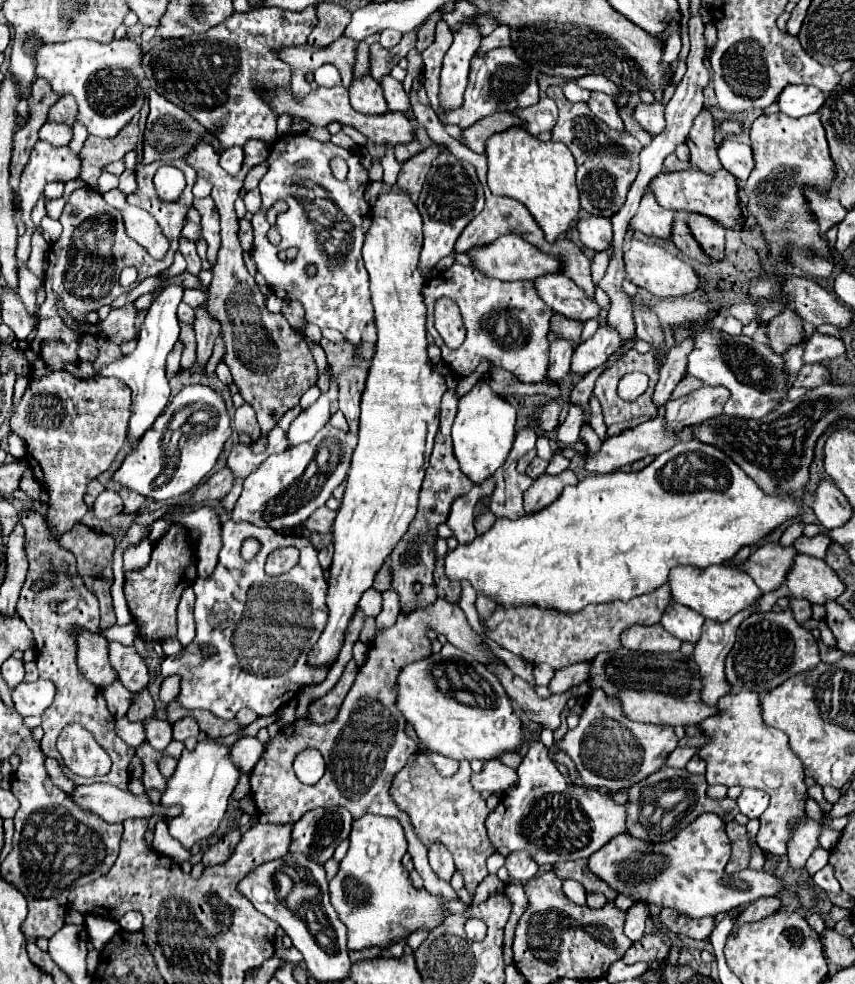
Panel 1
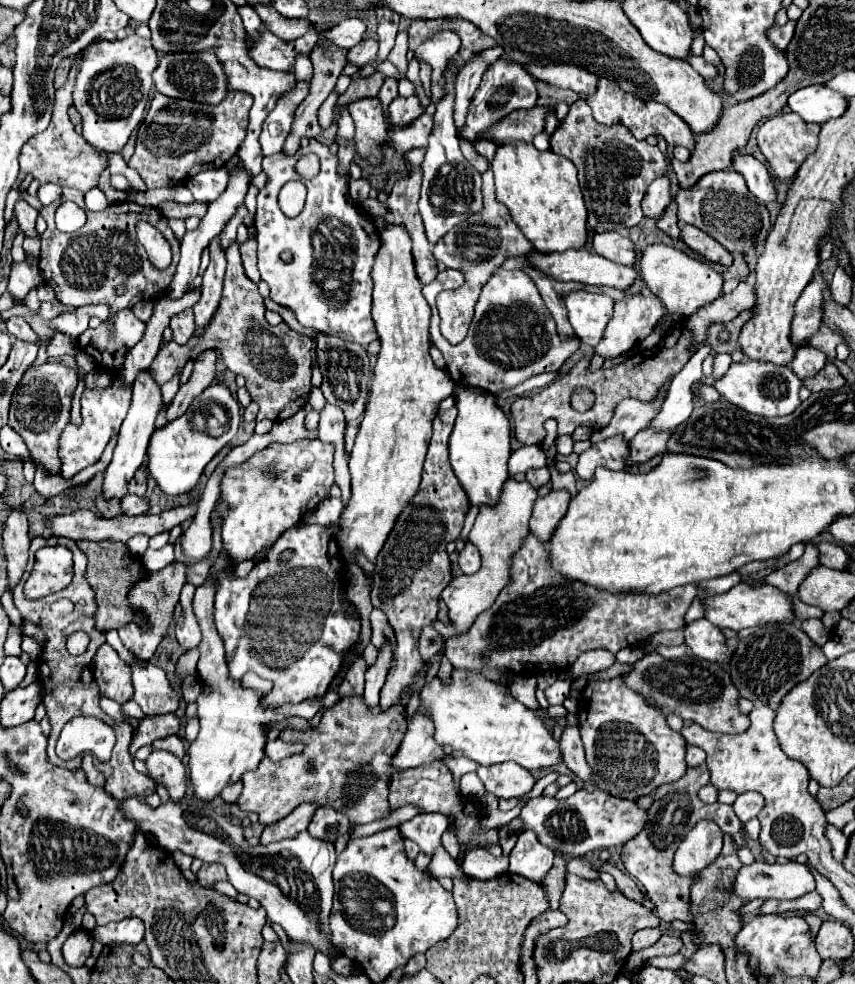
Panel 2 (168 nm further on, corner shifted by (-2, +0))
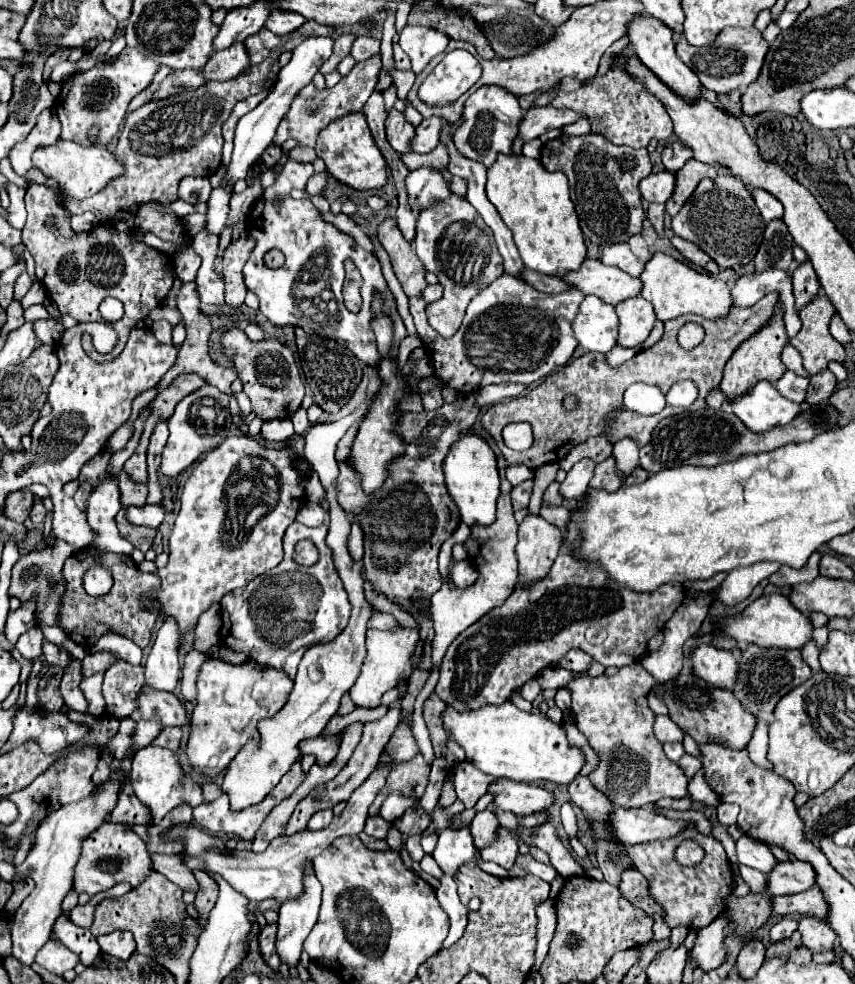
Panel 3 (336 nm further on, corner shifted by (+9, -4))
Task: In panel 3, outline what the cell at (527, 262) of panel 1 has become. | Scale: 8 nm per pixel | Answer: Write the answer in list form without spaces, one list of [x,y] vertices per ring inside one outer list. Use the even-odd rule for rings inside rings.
[[[585,260],[577,272],[565,276],[565,282],[577,288],[583,288],[585,294],[599,296],[603,302],[617,306],[627,298],[635,298],[641,294],[641,280],[631,278],[627,272],[605,266],[599,260]]]

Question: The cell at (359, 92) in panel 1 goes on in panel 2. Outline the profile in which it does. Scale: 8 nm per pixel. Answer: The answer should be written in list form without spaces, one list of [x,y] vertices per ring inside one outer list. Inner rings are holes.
[[[360,98],[350,104],[350,114],[356,126],[356,152],[368,158],[372,164],[380,164],[382,152],[380,146],[384,144],[384,136],[388,130],[384,110],[378,98]]]

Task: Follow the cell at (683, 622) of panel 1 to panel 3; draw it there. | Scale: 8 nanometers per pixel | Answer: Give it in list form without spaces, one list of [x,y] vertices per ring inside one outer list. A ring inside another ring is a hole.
[[[701,644],[693,654],[693,672],[715,688],[733,690],[739,674],[737,660],[731,652]]]

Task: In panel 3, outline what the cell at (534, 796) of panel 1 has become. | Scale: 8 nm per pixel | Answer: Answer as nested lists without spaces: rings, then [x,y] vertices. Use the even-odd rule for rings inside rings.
[[[615,808],[611,816],[611,826],[611,832],[621,844],[633,846],[653,840],[669,840],[689,828],[689,822],[669,820],[663,814],[657,814],[653,808]]]

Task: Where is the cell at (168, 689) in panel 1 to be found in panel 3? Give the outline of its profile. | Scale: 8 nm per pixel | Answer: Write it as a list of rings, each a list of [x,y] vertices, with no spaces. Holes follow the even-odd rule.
[[[213,604],[209,612],[205,612],[195,628],[195,650],[207,652],[213,644],[219,642],[219,628],[221,628],[221,616],[219,606]]]

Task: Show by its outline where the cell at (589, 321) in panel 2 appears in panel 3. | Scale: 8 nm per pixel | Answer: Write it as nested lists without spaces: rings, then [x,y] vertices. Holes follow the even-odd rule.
[[[587,296],[581,302],[579,314],[573,320],[573,332],[585,350],[607,354],[617,346],[619,318],[611,304],[597,300],[597,296]]]

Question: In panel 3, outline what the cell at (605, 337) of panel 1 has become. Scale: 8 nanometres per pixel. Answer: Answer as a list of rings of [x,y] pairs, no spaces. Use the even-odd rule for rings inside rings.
[[[637,296],[625,300],[625,304],[619,304],[615,310],[619,316],[619,346],[633,348],[643,344],[655,324],[653,306],[643,296]]]

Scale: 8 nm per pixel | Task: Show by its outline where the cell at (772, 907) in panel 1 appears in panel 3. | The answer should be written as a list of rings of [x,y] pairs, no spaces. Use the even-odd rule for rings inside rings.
[[[815,884],[813,888],[799,892],[799,894],[789,894],[789,896],[775,896],[773,898],[773,912],[779,916],[789,916],[789,914],[799,914],[799,916],[815,916],[821,920],[827,920],[829,906],[823,898],[821,888]]]

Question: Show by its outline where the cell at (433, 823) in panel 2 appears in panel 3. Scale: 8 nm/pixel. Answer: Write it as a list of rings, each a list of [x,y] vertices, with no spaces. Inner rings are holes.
[[[367,816],[367,822],[365,822],[365,834],[367,836],[373,836],[373,838],[385,838],[385,832],[389,830],[389,822],[385,822],[381,816]]]

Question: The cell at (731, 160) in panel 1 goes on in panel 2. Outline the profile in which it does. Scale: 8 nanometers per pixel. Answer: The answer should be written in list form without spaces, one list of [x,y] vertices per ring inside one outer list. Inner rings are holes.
[[[736,152],[732,156],[732,168],[744,176],[744,180],[748,184],[748,190],[758,200],[764,200],[764,202],[774,202],[776,200],[776,188],[772,184],[772,178],[770,178],[766,166],[760,160],[756,160],[750,154]]]

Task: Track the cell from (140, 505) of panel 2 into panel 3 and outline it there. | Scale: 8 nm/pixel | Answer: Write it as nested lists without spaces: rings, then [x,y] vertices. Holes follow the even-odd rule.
[[[141,506],[141,508],[127,508],[127,520],[131,524],[137,524],[137,526],[147,526],[147,528],[159,528],[161,522],[165,518],[165,508],[163,506]]]

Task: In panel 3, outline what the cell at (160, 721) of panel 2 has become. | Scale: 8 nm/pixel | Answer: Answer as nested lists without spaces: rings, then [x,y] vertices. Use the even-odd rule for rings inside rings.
[[[163,728],[161,734],[157,736],[157,740],[155,740],[153,744],[177,752],[177,750],[179,750],[179,744],[181,744],[181,738],[183,738],[181,728]]]

